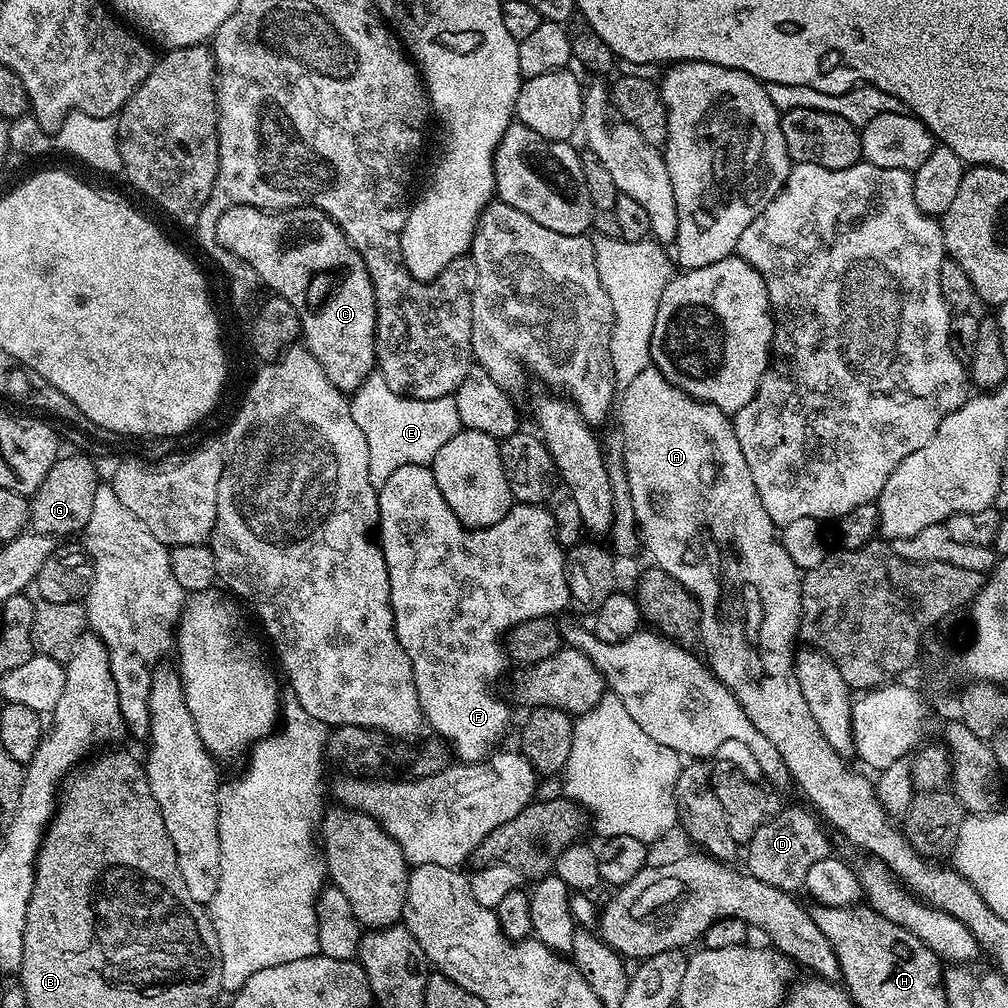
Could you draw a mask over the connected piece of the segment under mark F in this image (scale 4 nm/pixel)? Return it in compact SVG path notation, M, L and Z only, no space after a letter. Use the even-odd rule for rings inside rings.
M422 464L402 465L394 470L384 483L379 485L378 543L384 555L386 570L390 578L390 606L394 614L396 637L402 650L406 650L406 658L410 658L412 663L412 681L418 690L418 702L424 712L427 727L429 729L432 727L436 731L433 733L450 745L457 761L475 762L485 759L499 745L496 743L508 732L508 723L512 720L512 712L508 709L506 701L496 697L496 683L499 682L504 667L510 664L502 637L516 624L526 622L530 618L555 617L557 614L563 613L567 609L564 607L570 604L568 575L564 565L565 549L560 548L560 540L556 537L556 520L546 509L547 507L539 504L516 502L501 520L494 522L494 526L466 528L454 514L454 510L450 510L446 498L442 498L442 490L438 490L438 482L434 482L431 467Z

